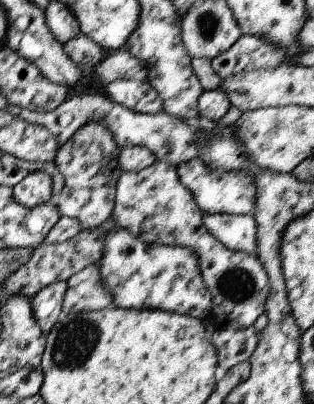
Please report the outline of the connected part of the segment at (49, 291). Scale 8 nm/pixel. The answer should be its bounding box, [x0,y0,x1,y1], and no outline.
[30,281,67,334]

